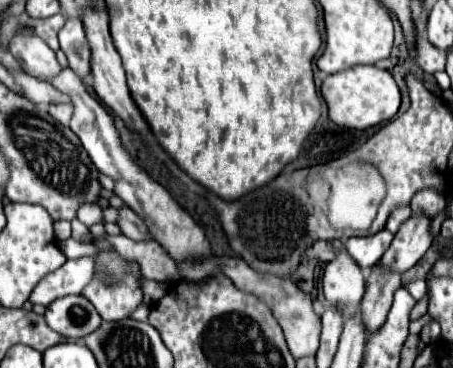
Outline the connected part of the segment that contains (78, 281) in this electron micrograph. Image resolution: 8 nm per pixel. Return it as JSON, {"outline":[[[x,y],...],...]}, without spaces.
{"outline":[[[77,258],[67,260],[57,272],[47,274],[31,292],[29,302],[49,306],[53,300],[69,294],[79,294],[83,286],[91,280],[93,260],[91,258]]]}

